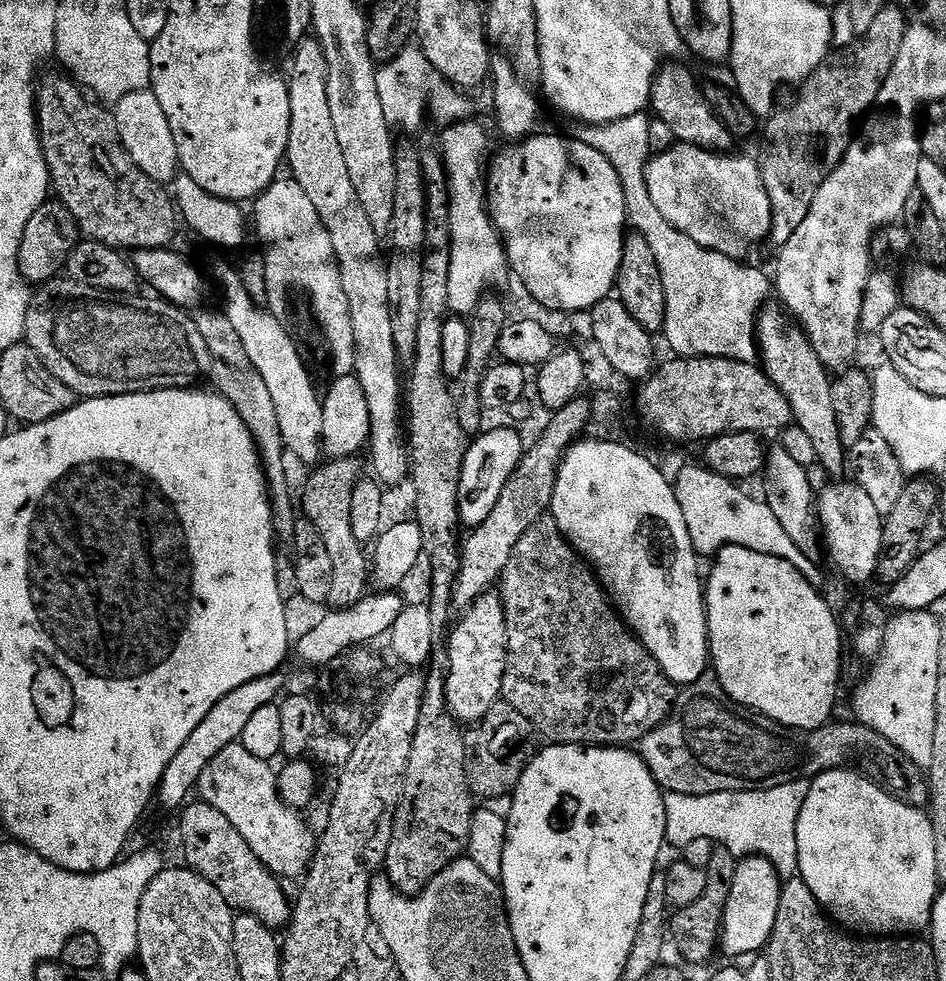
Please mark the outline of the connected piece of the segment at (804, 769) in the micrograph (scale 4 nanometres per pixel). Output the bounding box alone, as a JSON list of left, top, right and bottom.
[638,674,929,810]

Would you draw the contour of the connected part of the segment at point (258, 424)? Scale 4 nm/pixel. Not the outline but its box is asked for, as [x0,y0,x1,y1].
[194,311,298,542]

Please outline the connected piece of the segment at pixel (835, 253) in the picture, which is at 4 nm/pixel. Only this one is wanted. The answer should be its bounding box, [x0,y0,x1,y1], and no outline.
[774,124,922,370]

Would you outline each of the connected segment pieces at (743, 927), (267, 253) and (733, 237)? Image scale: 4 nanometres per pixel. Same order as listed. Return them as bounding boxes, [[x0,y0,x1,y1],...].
[[719,856,782,956],[254,178,356,377],[645,143,772,262]]

